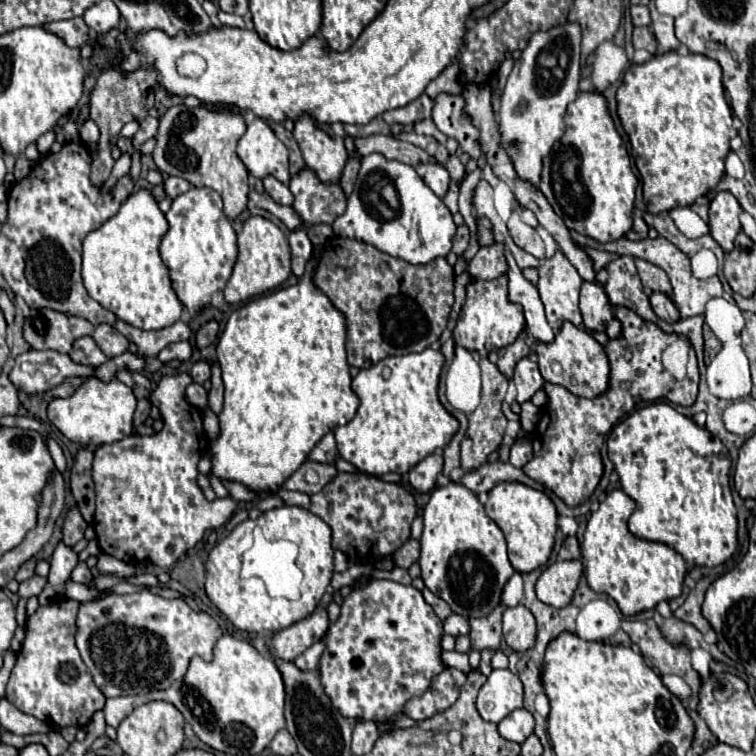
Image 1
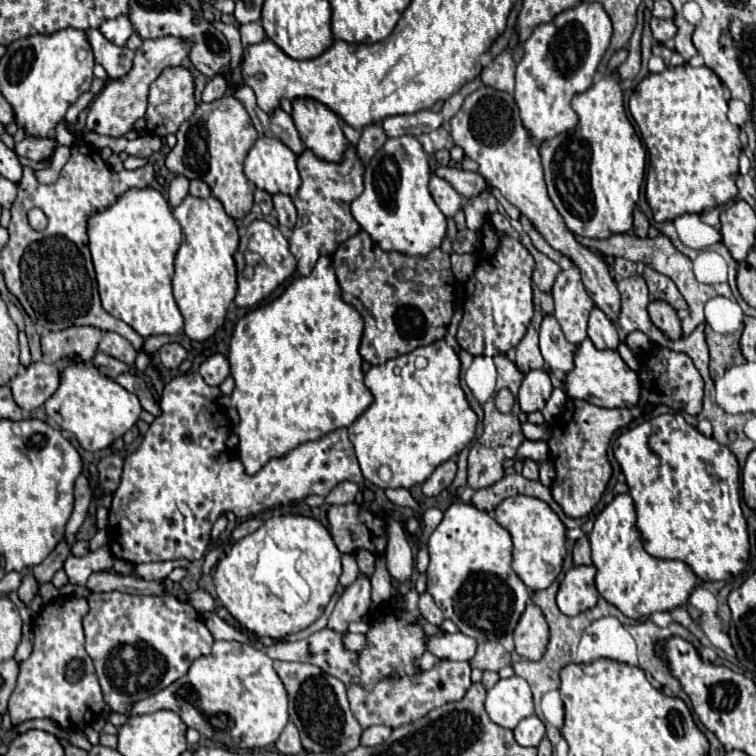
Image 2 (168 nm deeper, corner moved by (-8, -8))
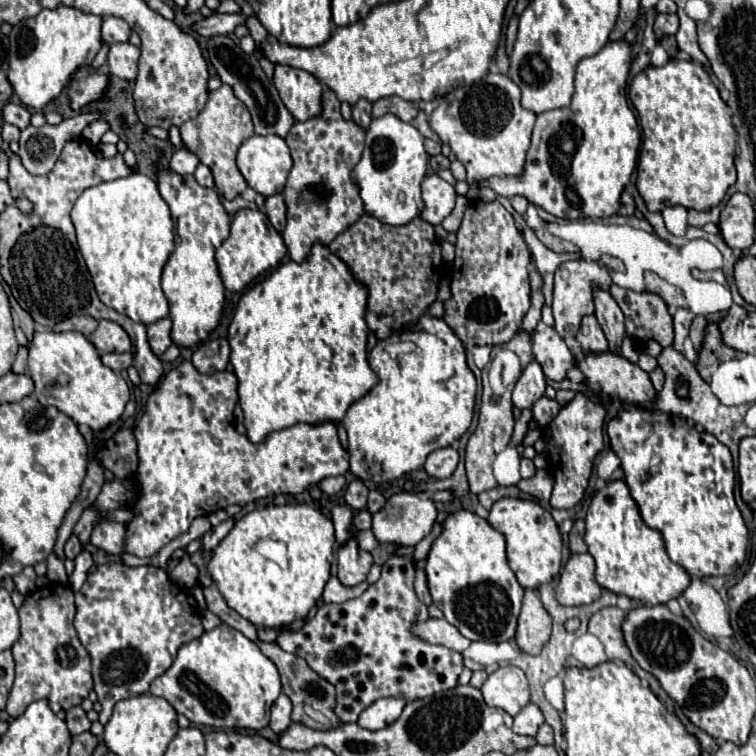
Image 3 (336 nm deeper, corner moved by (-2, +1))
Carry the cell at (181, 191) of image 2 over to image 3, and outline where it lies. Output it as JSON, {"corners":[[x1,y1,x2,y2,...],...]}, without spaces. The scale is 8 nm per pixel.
{"corners":[[185,147,175,151,175,155,169,161,169,169,179,175,191,175,197,165,199,165,199,159,193,153,189,153]]}

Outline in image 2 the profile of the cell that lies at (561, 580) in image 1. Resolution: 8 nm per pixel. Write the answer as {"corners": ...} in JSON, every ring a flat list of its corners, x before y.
{"corners":[[575,566,565,574,557,592,559,610,577,616,595,606,599,592,595,588,595,566]]}

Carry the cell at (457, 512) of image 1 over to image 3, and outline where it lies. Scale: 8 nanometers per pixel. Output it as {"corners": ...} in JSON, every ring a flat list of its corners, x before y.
{"corners":[[467,509,451,511,441,523,439,537,431,545,431,551,425,563,425,575,427,575,427,585,431,591,433,603,441,607,445,619,451,625,457,625,457,629,469,641,509,641,515,637,517,617,519,617,521,599,523,599,523,587,519,585,517,577,507,565,503,533,491,527,489,521,477,517]]}

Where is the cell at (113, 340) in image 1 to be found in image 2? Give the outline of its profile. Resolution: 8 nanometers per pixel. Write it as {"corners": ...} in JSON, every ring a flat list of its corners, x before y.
{"corners":[[105,332,101,344,99,344,99,350,107,356,113,356,129,366,133,366,135,362,135,356,137,356,137,350,131,346,129,340,125,340,123,336,119,336,117,332]]}

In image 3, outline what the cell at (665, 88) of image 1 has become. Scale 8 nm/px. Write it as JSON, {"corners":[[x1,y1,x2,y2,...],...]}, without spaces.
{"corners":[[671,59,663,67,649,65,629,85,629,99,633,107,637,107,641,131,643,131,643,147,639,153,637,165,637,189,647,203,649,211,663,211,669,205,681,205,687,209,711,209,719,205,727,193,727,189,735,183,735,129,731,123,729,107,721,101,715,83,709,73,693,61]]}

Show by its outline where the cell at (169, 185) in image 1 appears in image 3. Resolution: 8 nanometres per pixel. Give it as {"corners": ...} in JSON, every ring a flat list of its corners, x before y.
{"corners":[[197,165,197,169,195,169,193,175,195,175,195,179,197,179,199,185,213,187,213,175,211,175,211,169,207,165]]}

